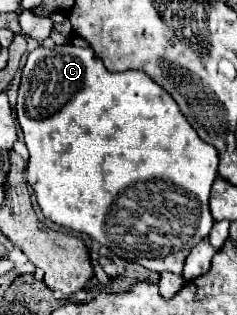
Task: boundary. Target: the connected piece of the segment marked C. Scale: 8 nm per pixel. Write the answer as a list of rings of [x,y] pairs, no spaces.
[[[58,45],[54,49],[46,49],[46,47],[38,47],[34,49],[28,59],[26,65],[22,69],[22,83],[20,83],[20,91],[18,91],[18,105],[16,105],[16,115],[18,115],[18,123],[24,131],[24,141],[30,153],[28,159],[28,167],[26,167],[26,181],[32,185],[38,205],[44,213],[46,219],[50,219],[52,223],[58,223],[62,227],[68,227],[72,231],[80,231],[90,235],[94,241],[98,241],[100,245],[108,247],[112,253],[116,253],[118,257],[126,259],[126,261],[134,261],[140,263],[142,267],[162,273],[162,271],[172,271],[172,273],[182,273],[182,265],[186,255],[190,253],[190,249],[200,243],[204,237],[208,237],[214,219],[210,215],[210,205],[208,205],[208,197],[210,197],[210,187],[216,179],[216,167],[218,167],[218,151],[204,143],[192,129],[192,125],[186,121],[186,117],[182,117],[178,105],[174,103],[174,99],[164,93],[164,89],[160,89],[148,75],[144,75],[142,71],[124,71],[124,73],[110,73],[102,61],[94,55],[94,51],[90,47],[74,47],[74,45]]]

